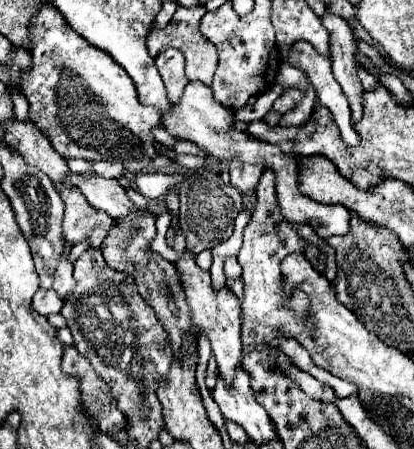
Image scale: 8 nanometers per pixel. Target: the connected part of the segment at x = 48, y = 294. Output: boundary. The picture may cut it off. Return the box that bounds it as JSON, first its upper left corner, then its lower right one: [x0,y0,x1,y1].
[31,289,63,315]

